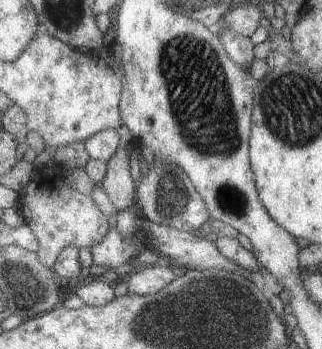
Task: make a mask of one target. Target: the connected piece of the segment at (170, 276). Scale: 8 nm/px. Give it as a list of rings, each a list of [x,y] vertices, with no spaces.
[[[164,263],[146,267],[134,273],[128,281],[129,291],[139,296],[147,296],[162,291],[176,279],[174,271]]]

